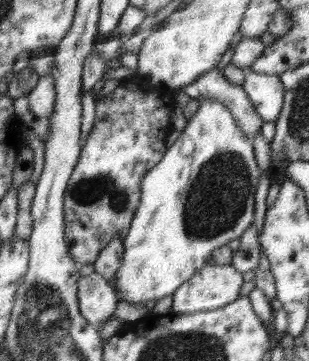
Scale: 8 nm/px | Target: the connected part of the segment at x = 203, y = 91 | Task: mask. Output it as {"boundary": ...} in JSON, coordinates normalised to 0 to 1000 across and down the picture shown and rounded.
{"boundary":[[[706,188],[657,205],[621,233],[550,252],[560,269],[573,252],[592,252],[618,274],[715,283],[757,321],[761,346],[812,388],[848,360],[854,338],[786,252],[786,238],[744,230]]]}

